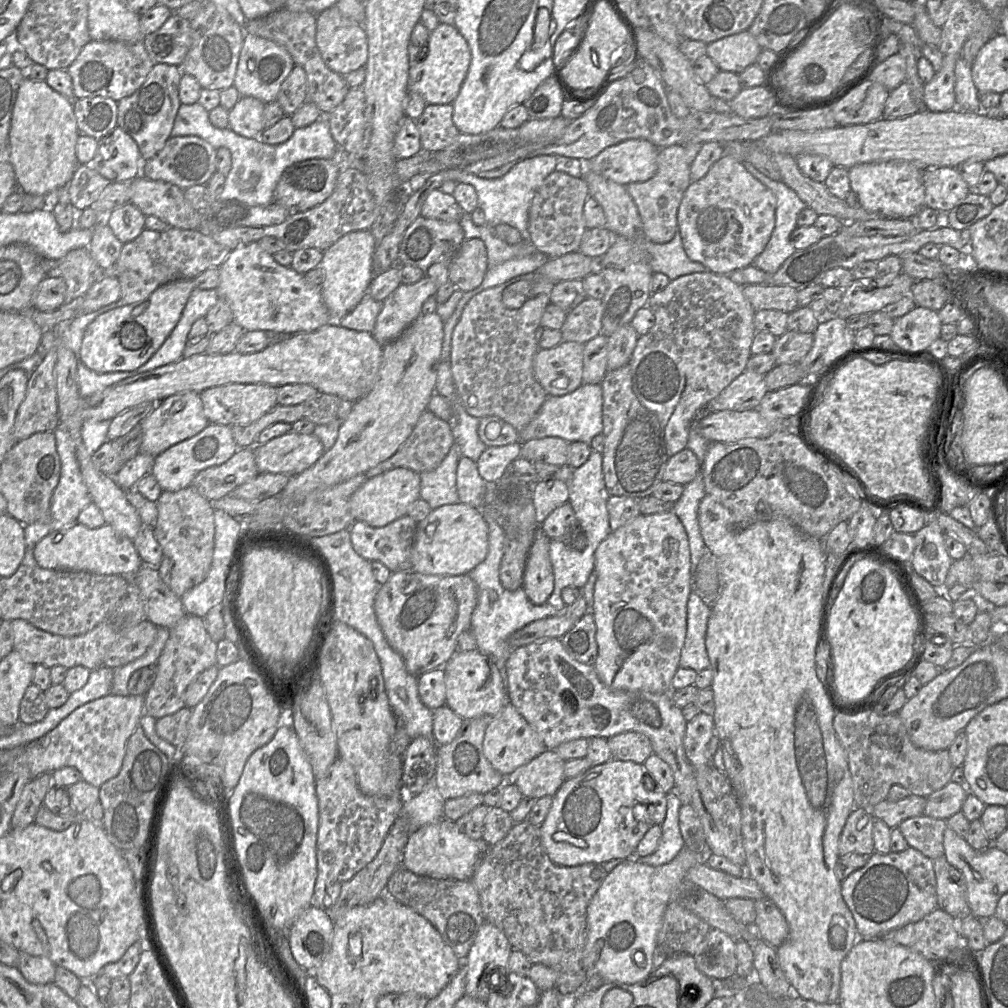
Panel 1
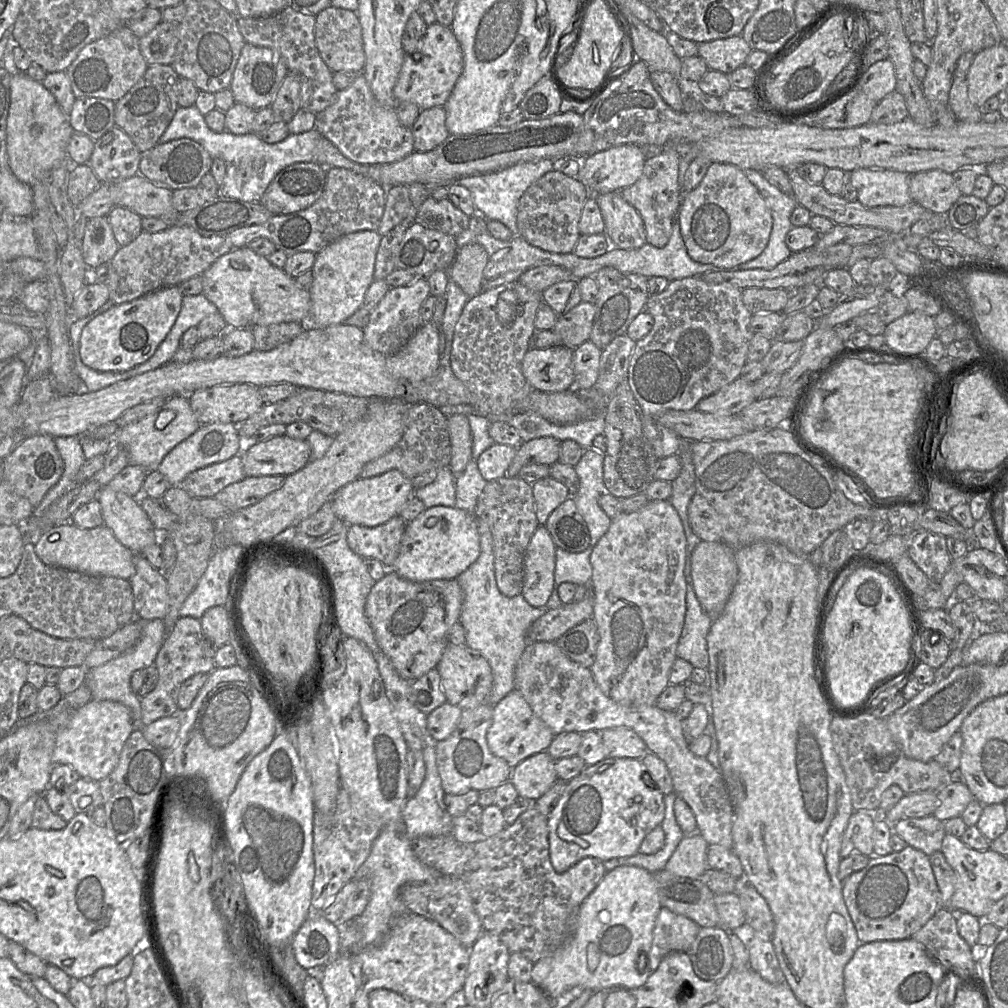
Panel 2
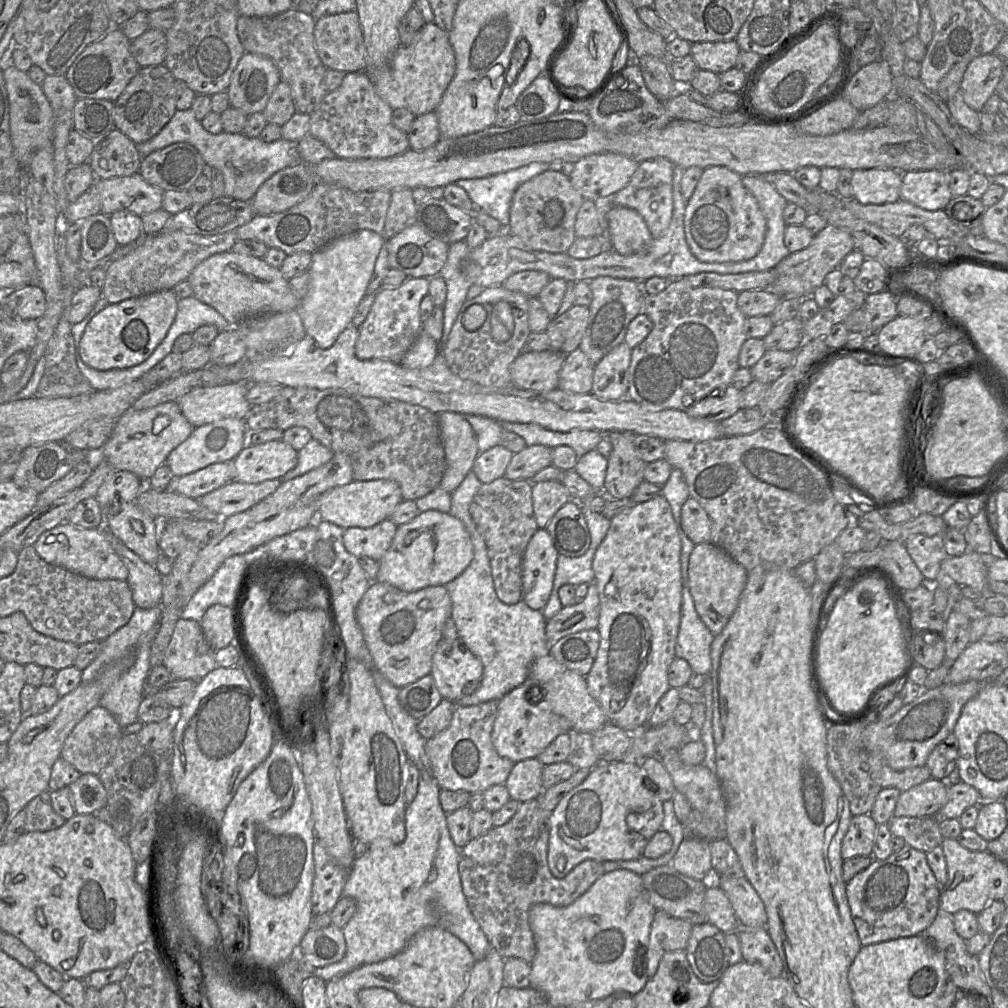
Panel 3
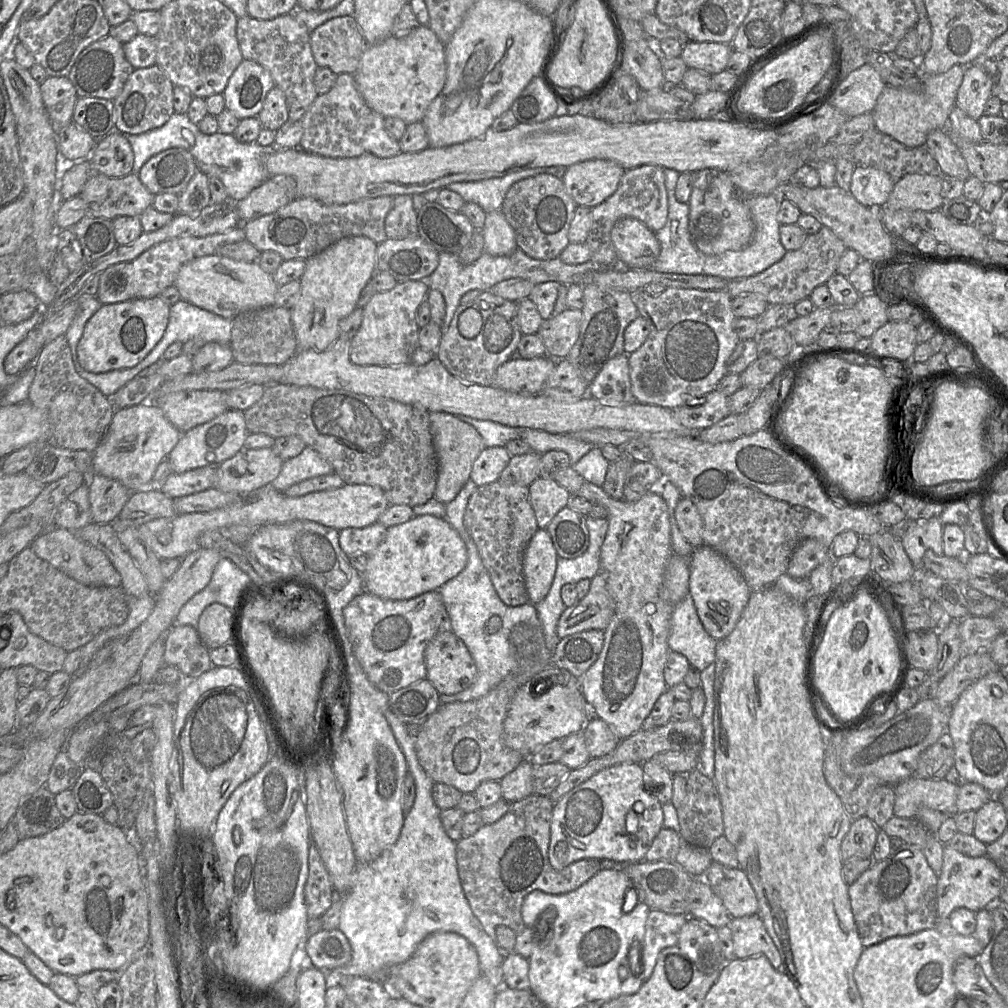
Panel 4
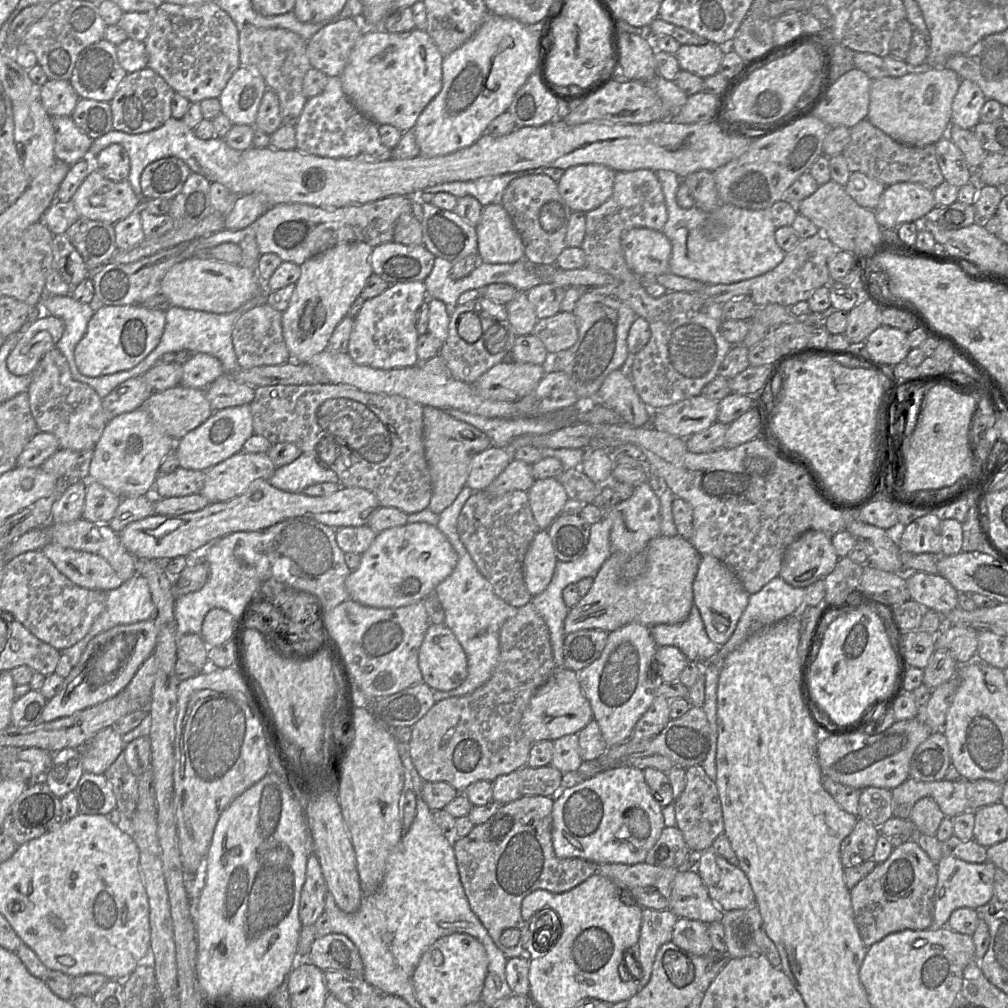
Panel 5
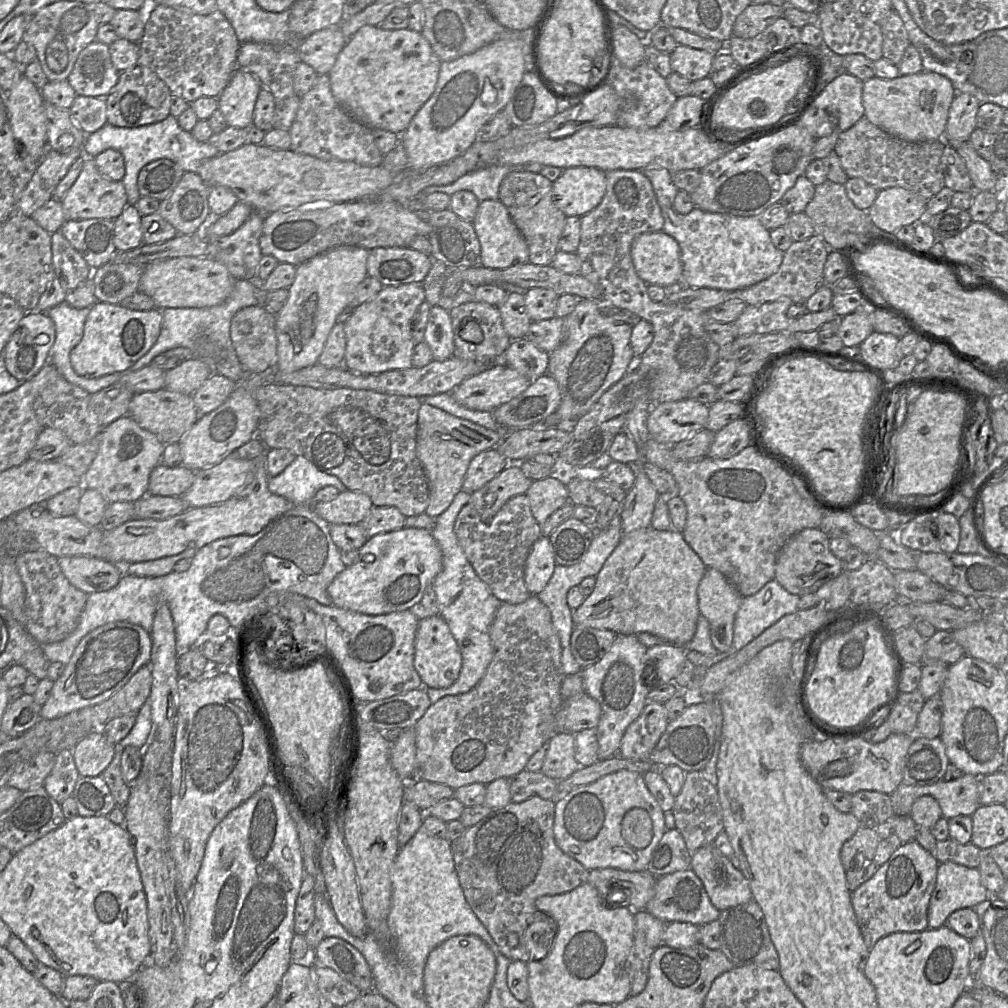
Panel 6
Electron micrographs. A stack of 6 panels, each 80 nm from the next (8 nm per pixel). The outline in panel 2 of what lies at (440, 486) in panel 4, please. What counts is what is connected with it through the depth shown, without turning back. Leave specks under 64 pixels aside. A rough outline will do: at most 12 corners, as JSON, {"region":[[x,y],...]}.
{"region":[[466,415],[447,417],[449,467],[455,476],[472,459],[472,433]]}

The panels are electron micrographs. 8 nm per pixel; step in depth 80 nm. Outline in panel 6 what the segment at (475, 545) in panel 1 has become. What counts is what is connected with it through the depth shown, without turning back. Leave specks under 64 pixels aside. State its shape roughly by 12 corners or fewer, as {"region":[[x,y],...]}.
{"region":[[431,531],[377,534],[328,587],[366,615],[411,610],[442,569]]}

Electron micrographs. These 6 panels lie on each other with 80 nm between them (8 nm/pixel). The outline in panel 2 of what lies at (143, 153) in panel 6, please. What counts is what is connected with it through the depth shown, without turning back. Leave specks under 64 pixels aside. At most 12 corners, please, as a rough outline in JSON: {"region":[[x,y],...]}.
{"region":[[192,105],[158,144],[180,138],[225,162],[220,195],[259,202],[282,169],[315,162],[313,128],[269,144],[218,133]]}

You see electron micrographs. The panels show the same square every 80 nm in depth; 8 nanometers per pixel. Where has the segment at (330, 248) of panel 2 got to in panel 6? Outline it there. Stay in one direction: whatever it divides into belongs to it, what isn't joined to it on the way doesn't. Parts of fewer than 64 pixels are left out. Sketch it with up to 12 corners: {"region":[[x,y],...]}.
{"region":[[343,245],[296,266],[276,314],[275,371],[317,364],[368,276]]}

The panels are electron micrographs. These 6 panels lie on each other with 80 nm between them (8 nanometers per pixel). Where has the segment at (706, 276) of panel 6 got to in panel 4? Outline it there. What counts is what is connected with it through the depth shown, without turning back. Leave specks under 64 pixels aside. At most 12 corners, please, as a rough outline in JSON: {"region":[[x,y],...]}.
{"region":[[666,168],[668,219],[650,269],[727,280],[757,275],[787,252],[777,192],[745,196],[750,243],[708,255],[692,243],[680,173]]}

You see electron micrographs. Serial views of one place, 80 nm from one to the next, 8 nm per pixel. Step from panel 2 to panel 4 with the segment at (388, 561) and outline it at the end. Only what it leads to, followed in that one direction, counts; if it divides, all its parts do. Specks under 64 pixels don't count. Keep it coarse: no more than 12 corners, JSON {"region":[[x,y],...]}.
{"region":[[379,522],[339,531],[348,555],[371,554],[387,529]]}

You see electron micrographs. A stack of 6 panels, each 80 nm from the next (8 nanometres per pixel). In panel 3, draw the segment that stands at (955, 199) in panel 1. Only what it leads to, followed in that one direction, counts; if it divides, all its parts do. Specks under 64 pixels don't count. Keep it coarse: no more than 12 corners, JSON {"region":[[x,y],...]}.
{"region":[[944,171],[902,173],[900,199],[944,210],[953,198]]}

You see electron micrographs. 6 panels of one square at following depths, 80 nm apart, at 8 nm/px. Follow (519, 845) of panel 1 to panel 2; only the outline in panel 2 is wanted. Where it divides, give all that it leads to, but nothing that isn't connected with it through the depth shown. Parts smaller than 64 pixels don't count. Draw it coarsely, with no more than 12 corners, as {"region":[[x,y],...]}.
{"region":[[535,802],[461,878],[483,930],[533,964],[607,872],[557,873]]}

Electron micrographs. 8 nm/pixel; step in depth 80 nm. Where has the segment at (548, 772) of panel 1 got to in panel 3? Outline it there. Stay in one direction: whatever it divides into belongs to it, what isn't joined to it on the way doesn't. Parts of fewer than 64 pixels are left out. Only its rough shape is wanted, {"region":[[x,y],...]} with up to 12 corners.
{"region":[[537,758],[516,762],[504,783],[510,799],[525,802],[544,790]]}

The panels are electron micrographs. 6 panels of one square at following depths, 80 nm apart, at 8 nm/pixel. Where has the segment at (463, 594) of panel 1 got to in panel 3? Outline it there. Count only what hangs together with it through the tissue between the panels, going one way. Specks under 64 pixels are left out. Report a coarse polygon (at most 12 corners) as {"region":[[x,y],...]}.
{"region":[[373,581],[356,619],[397,688],[431,673],[451,617],[444,585]]}

